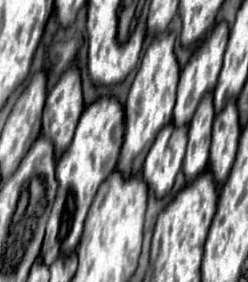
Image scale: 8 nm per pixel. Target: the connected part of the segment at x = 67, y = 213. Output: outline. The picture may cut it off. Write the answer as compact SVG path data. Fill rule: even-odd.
M99 97L81 113L73 143L57 161L59 191L51 207L47 233L41 249L41 261L45 265L51 265L59 255L69 255L77 247L89 205L99 185L117 167L117 157L123 143L123 121L123 105L115 97Z

